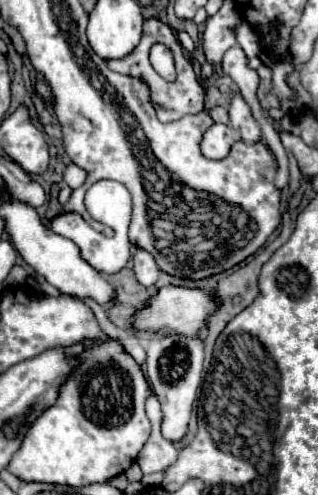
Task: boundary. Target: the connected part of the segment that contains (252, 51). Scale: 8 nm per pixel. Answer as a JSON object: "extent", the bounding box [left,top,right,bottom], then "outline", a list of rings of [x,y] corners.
{"extent":[237,24,259,58],"outline":[[[241,24],[239,28],[237,28],[237,44],[245,50],[245,54],[249,56],[249,58],[253,58],[253,56],[257,56],[259,54],[259,36],[257,36],[257,32],[253,32],[253,30],[249,30],[249,26],[247,24]]]}

